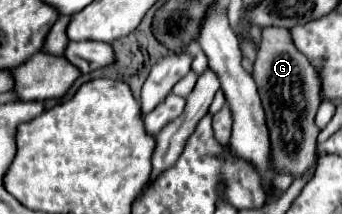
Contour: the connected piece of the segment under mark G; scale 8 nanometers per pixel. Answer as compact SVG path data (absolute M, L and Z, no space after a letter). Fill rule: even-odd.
M264 27L252 77L258 85L258 95L266 111L274 169L278 173L290 171L294 173L294 177L300 177L314 163L316 135L318 135L318 127L314 125L314 115L318 111L318 105L322 103L320 99L322 83L318 79L318 73L310 65L306 55L302 55L294 47L288 29Z

